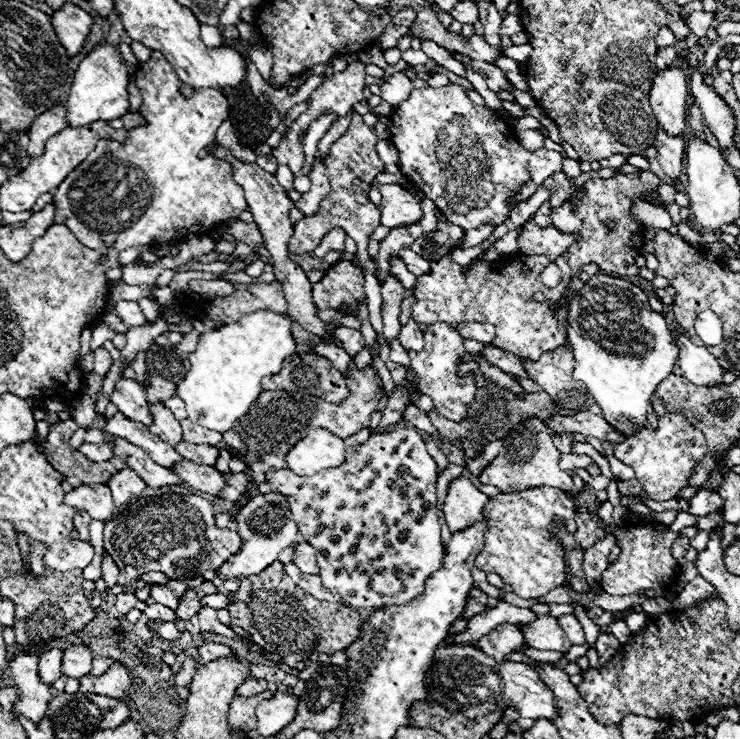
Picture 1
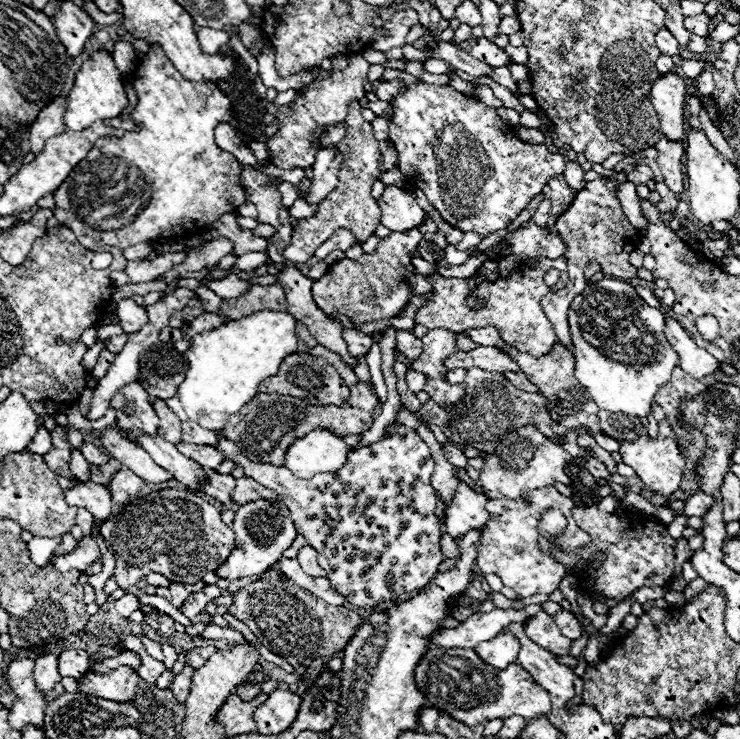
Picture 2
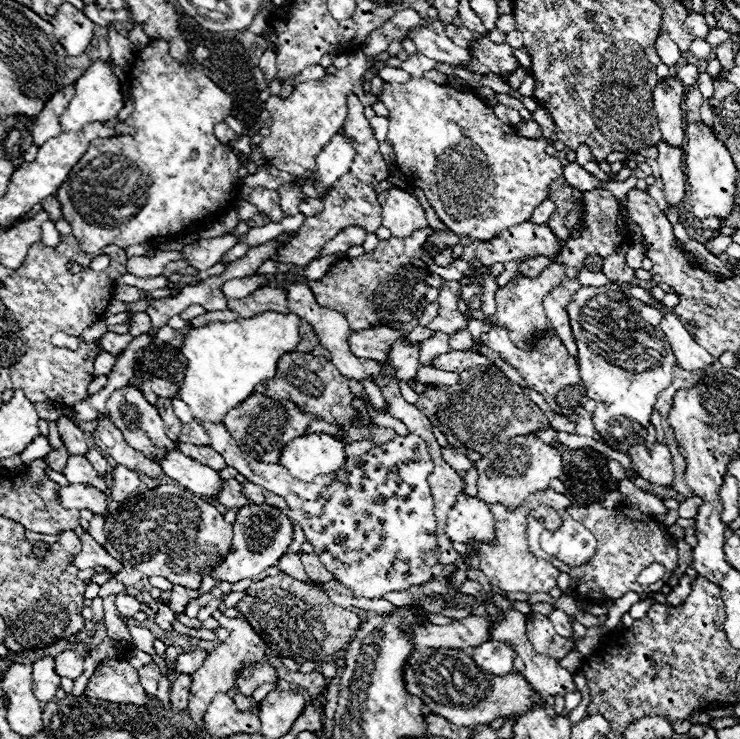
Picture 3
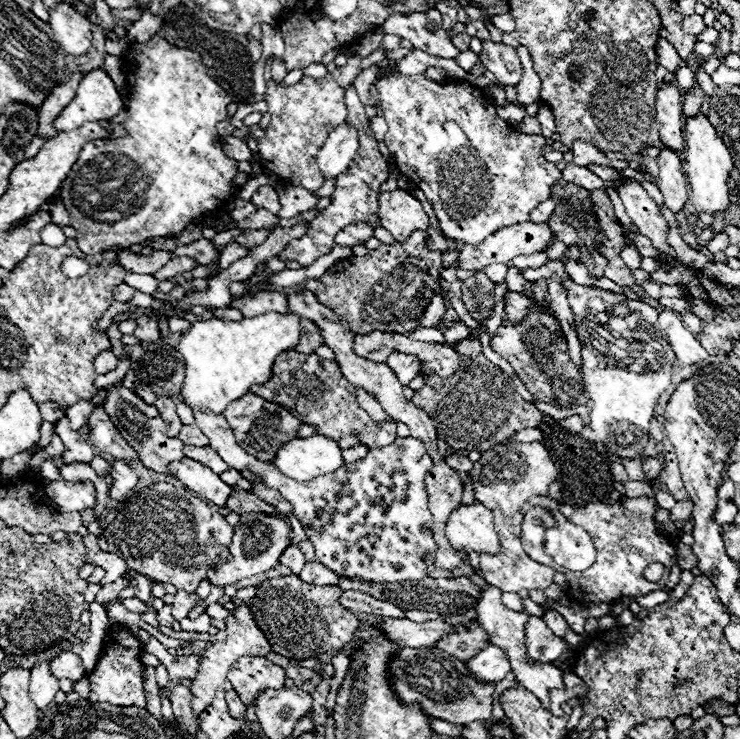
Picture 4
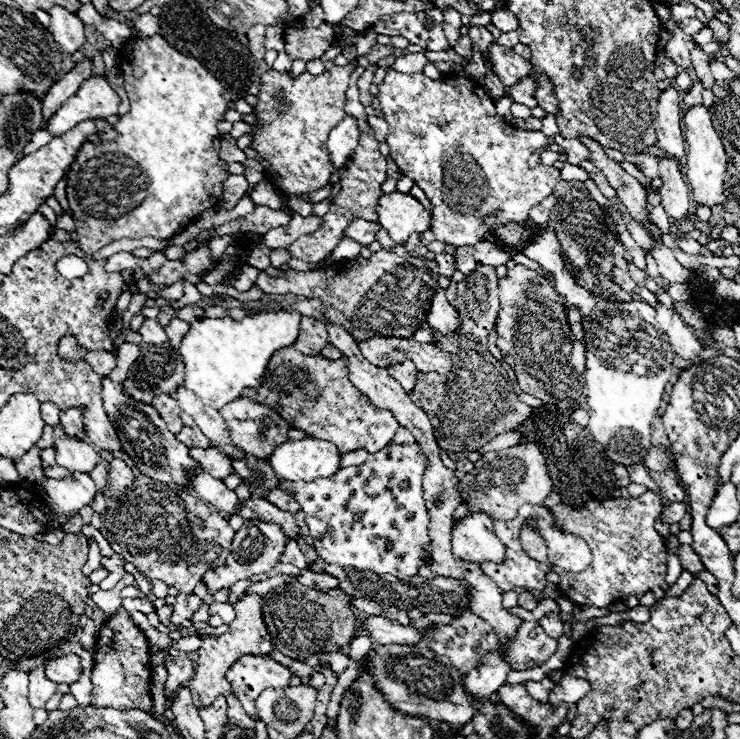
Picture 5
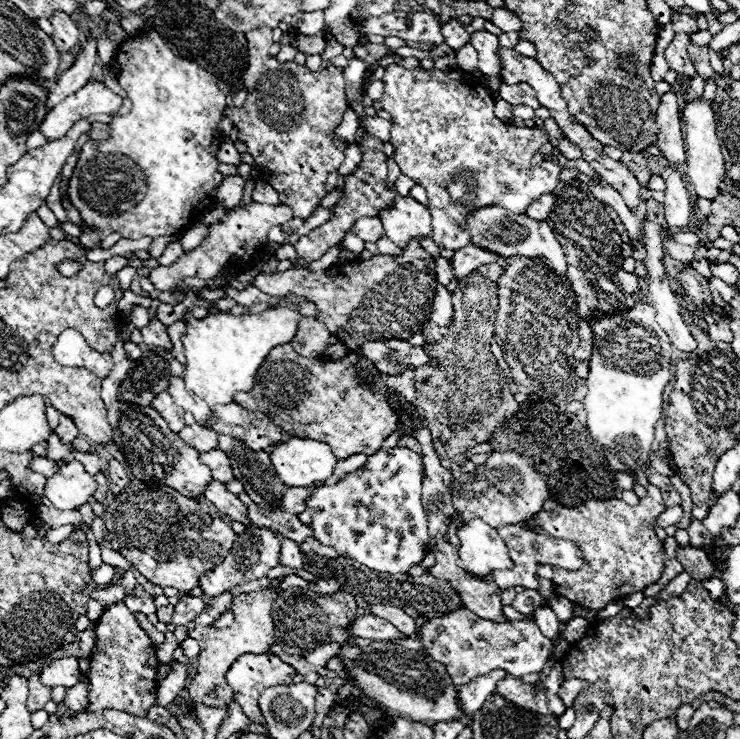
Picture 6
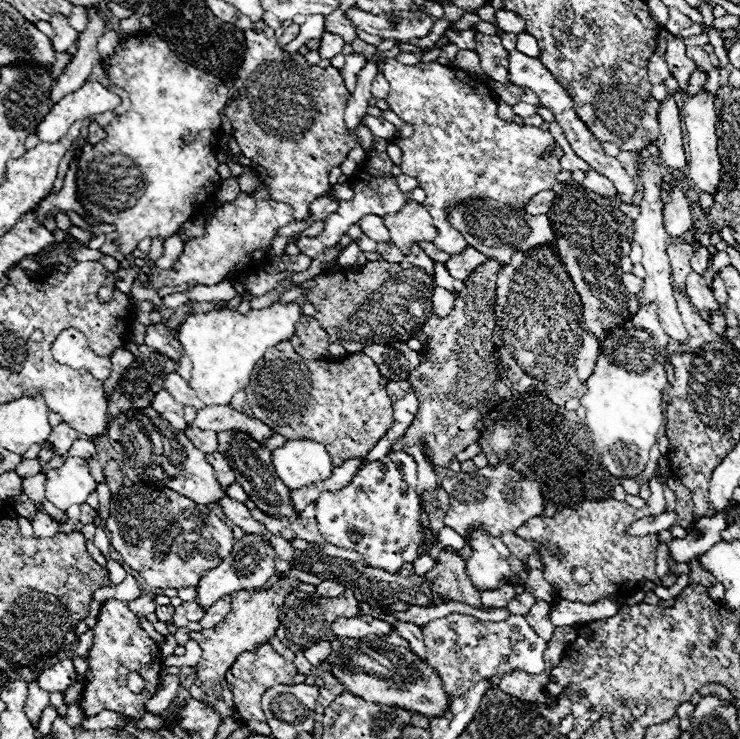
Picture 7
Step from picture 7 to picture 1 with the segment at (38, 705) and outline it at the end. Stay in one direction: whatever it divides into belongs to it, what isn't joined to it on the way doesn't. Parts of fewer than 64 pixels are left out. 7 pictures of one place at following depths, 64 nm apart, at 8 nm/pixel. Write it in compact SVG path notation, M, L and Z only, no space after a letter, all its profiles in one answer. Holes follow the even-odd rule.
M52 648L40 656L38 666L40 666L40 678L44 678L44 682L52 684L56 678L60 678L62 656L64 656L64 650L60 648Z

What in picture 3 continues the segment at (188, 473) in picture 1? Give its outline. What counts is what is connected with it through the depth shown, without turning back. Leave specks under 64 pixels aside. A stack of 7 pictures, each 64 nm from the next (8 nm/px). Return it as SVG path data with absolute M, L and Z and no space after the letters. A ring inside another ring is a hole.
M232 478L232 480L222 480L222 490L218 494L218 502L228 506L228 508L240 508L240 506L246 506L250 504L242 492L240 492L240 484Z

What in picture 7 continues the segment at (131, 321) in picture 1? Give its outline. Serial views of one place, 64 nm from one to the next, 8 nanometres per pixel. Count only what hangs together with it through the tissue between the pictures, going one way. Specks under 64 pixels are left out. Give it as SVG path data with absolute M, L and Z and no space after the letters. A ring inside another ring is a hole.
M158 322L158 324L150 324L146 328L146 334L144 334L144 344L150 346L150 348L156 348L158 352L162 352L164 356L172 358L178 362L180 358L180 344L176 342L176 338L168 332L168 328Z

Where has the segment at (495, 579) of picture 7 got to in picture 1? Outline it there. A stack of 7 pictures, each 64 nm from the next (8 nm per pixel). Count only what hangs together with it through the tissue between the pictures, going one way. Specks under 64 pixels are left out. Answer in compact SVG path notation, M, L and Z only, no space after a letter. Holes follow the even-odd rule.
M458 476L450 482L448 494L442 504L446 524L452 532L464 530L484 518L482 510L488 496L482 494L466 476Z

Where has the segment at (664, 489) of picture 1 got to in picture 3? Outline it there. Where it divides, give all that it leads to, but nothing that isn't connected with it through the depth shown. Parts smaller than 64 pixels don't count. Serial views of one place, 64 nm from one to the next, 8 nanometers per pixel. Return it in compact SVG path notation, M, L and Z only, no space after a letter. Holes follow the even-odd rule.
M666 440L662 444L654 442L652 448L646 448L644 444L634 444L626 450L626 456L632 460L632 468L640 478L658 486L672 486L674 464Z

